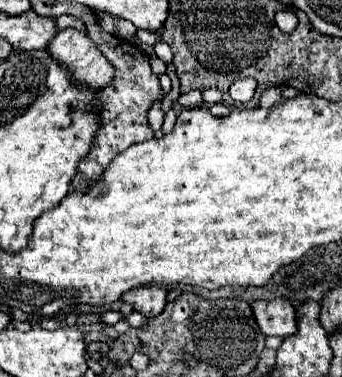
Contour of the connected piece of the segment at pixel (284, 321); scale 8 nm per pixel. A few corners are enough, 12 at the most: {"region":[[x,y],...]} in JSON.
{"region":[[288,300],[252,302],[266,336],[286,338],[296,330]]}

